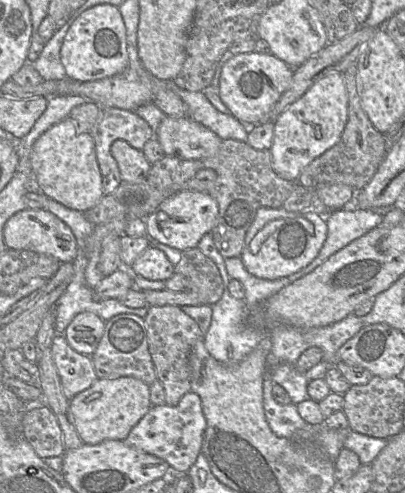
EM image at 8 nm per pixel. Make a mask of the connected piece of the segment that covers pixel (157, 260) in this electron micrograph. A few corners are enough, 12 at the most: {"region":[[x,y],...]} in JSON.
{"region":[[152,245],[137,257],[130,272],[151,281],[175,273],[166,254]]}

